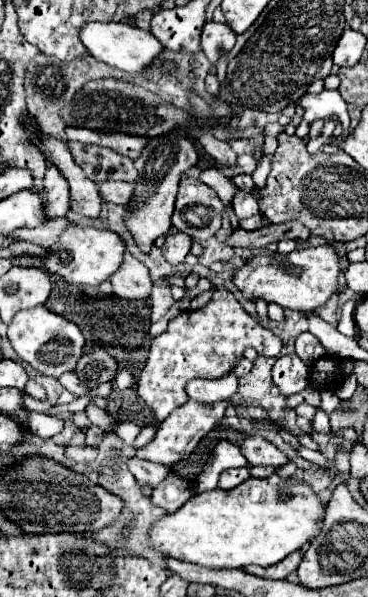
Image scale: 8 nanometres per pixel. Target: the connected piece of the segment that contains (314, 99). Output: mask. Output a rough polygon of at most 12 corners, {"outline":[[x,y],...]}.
{"outline":[[337,90],[307,94],[299,104],[305,110],[295,132],[309,134],[315,120],[339,118],[349,132],[347,104]]}

